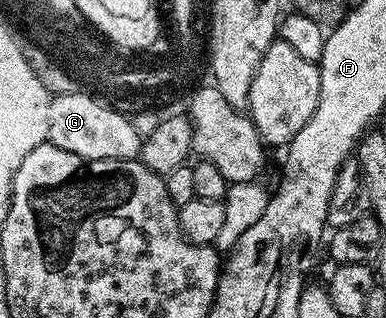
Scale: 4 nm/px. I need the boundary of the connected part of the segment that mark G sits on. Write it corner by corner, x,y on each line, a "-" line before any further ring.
92,97
56,98
48,107
46,134
49,142
81,159
137,160
142,150
142,138
136,133
129,114
121,115
116,106

